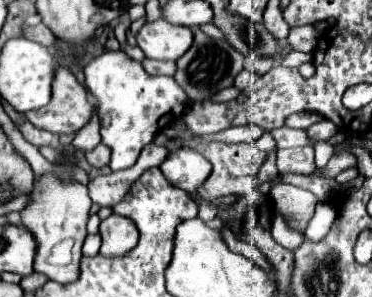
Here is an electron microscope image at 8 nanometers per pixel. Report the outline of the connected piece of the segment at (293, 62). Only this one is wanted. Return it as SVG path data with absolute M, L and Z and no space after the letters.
M289 52L287 58L283 58L283 62L279 66L285 68L297 68L303 62L311 62L311 54L303 54L303 52Z

